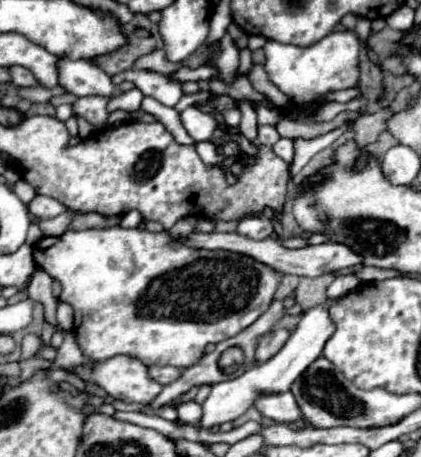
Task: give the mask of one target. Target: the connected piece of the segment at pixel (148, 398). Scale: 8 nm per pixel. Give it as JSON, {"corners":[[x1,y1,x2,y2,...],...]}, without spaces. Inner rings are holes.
{"corners":[[114,356,106,362,76,368,76,374,84,380,96,382,112,398,126,404,150,404,162,392,162,386,148,378,146,366,130,356]]}

